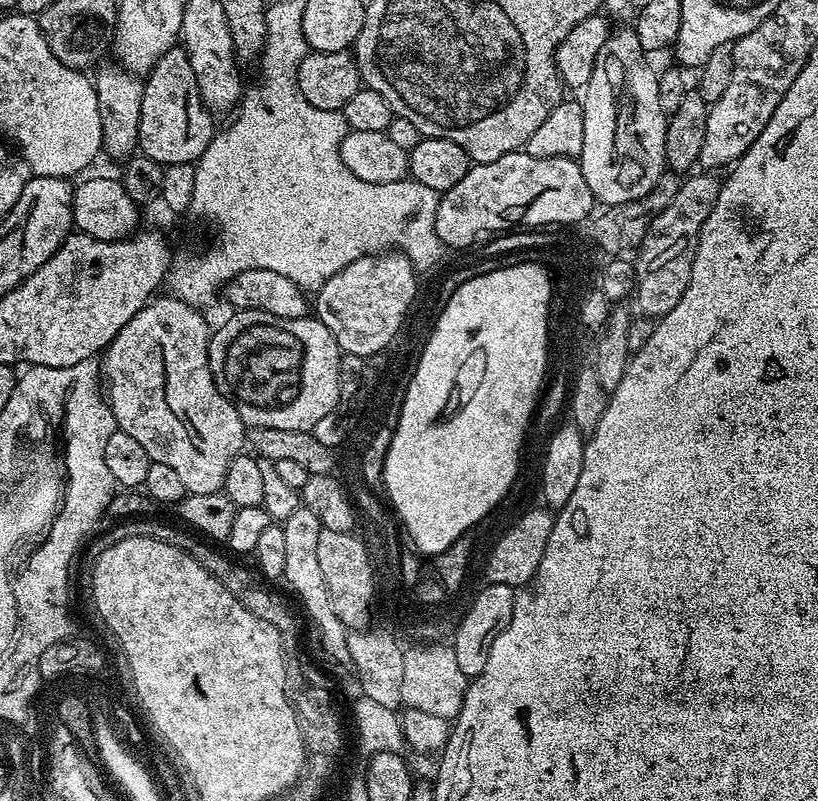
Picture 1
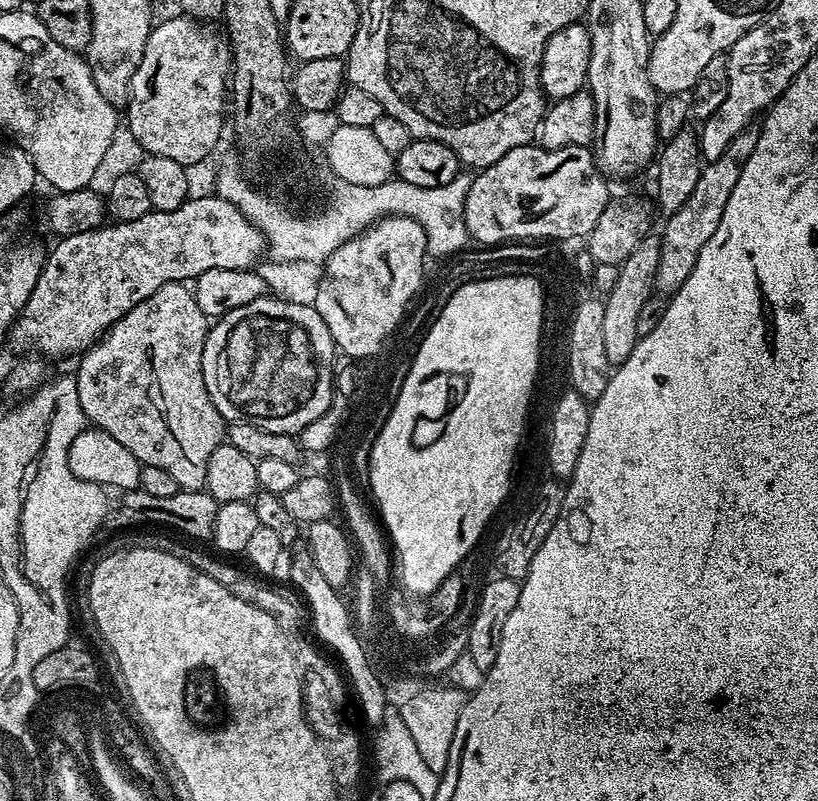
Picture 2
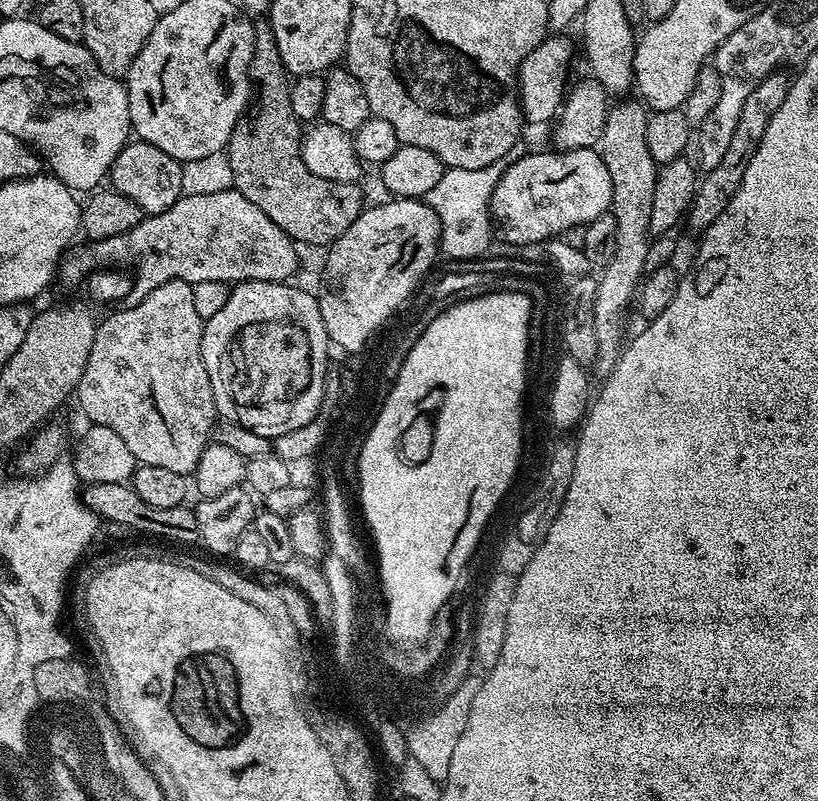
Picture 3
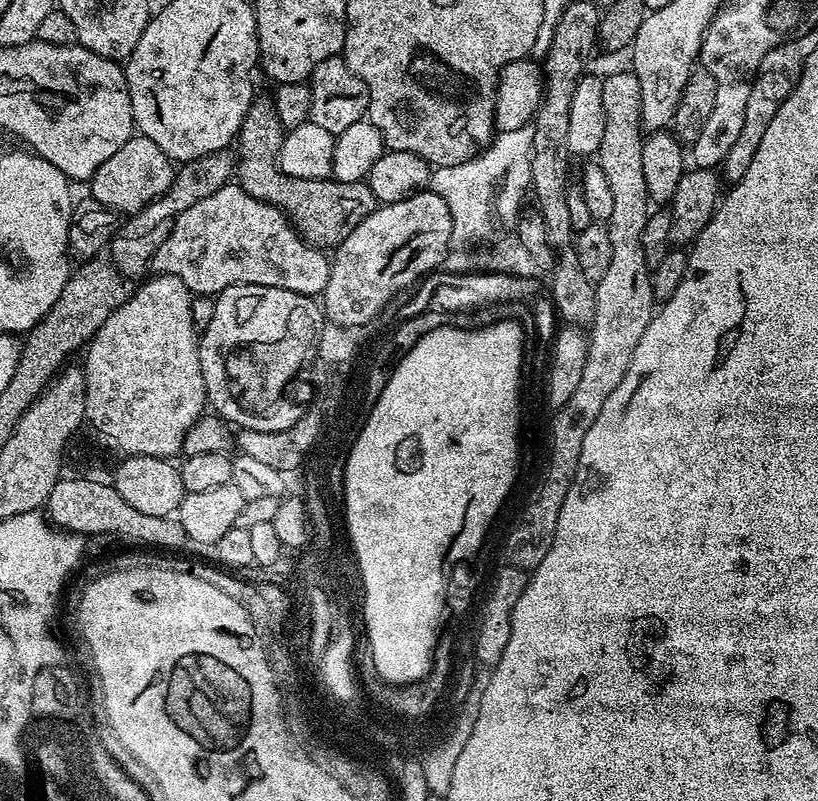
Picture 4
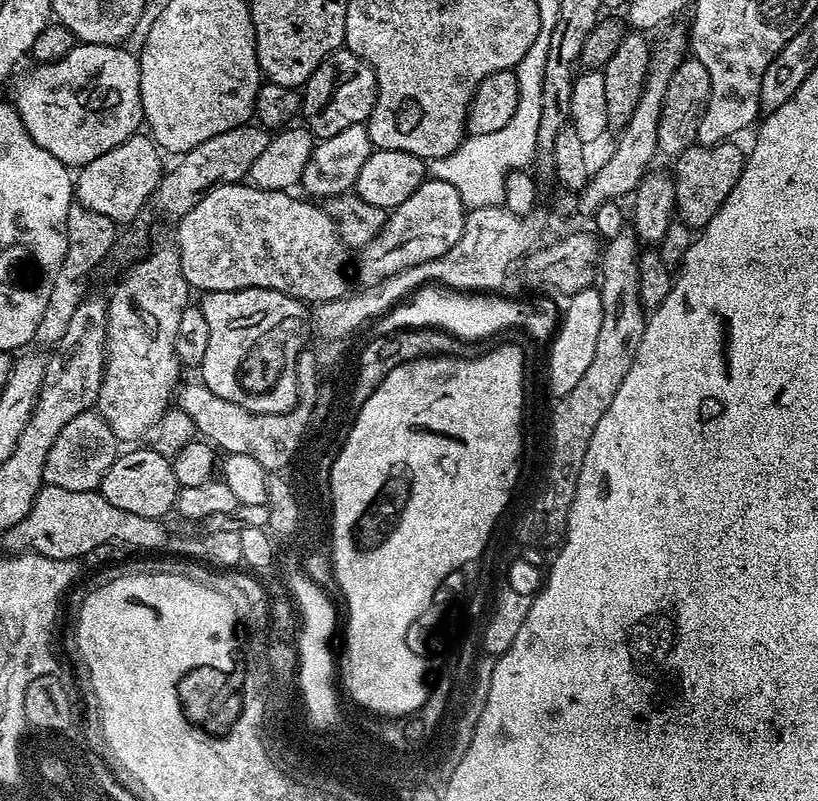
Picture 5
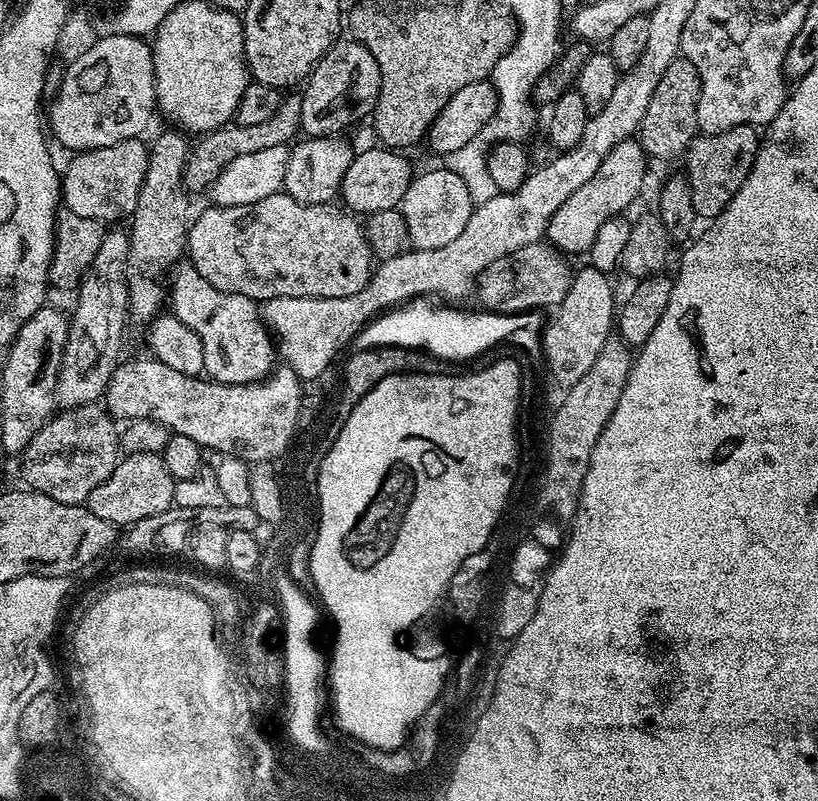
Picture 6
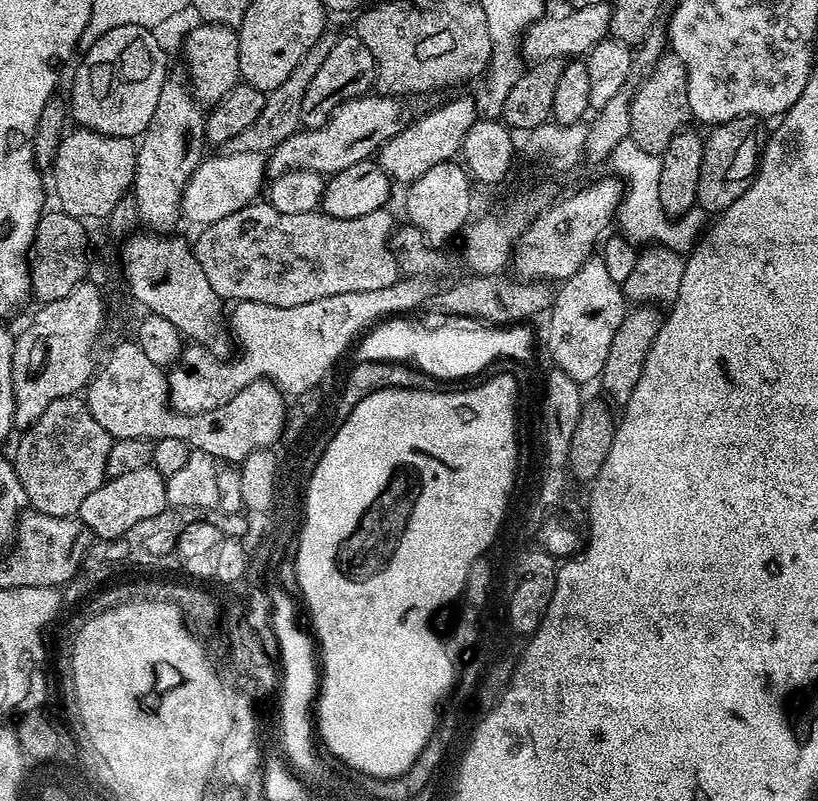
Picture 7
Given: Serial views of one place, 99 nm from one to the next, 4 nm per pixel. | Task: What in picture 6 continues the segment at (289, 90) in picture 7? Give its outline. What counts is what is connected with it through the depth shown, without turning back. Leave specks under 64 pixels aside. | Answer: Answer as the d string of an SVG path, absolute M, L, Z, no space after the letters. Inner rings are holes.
M288 94L281 99L278 111L266 122L255 124L255 126L242 126L229 122L222 128L216 128L213 132L201 135L197 139L200 140L197 144L195 141L194 149L184 166L185 189L192 194L207 193L218 178L218 174L222 174L222 170L226 170L226 166L230 166L234 158L242 158L245 154L254 154L258 150L267 150L270 146L291 145L301 135L301 118L302 98L299 94Z

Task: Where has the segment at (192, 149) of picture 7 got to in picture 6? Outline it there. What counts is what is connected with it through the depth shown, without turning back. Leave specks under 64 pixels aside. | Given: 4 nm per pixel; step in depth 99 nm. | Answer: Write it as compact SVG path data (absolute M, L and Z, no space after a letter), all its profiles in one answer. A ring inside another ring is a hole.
M171 131L151 141L146 178L138 194L138 206L130 217L132 229L126 232L129 238L129 306L133 317L161 315L163 308L160 307L166 304L166 274L173 271L188 247L190 196L184 186L184 166L190 155L190 140L183 131Z

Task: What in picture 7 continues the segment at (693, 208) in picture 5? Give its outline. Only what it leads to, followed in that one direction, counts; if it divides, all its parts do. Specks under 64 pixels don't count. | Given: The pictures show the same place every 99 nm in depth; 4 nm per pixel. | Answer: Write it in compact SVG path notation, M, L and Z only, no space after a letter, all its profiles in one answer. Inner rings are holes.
M758 116L734 118L725 124L717 124L707 133L704 141L702 174L698 174L696 202L705 213L719 214L729 208L752 185L756 169L760 166L760 153L766 143L765 121Z

